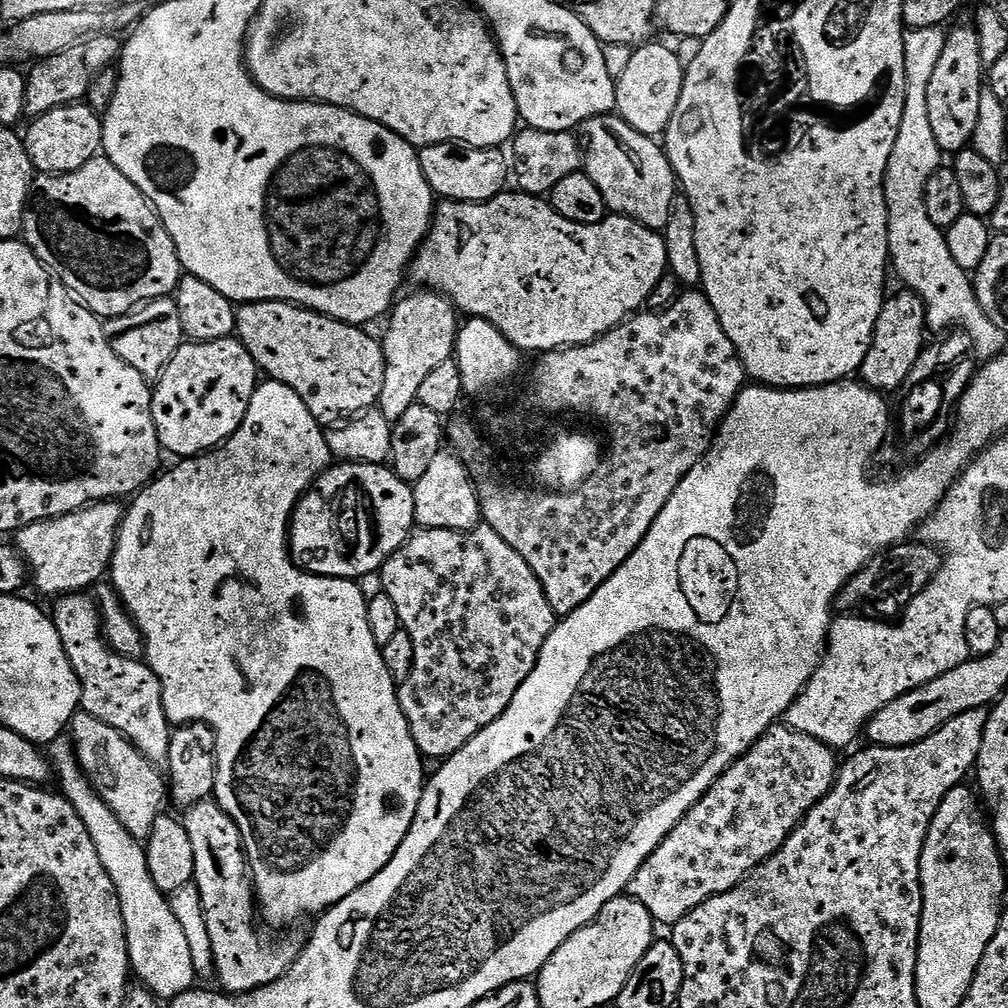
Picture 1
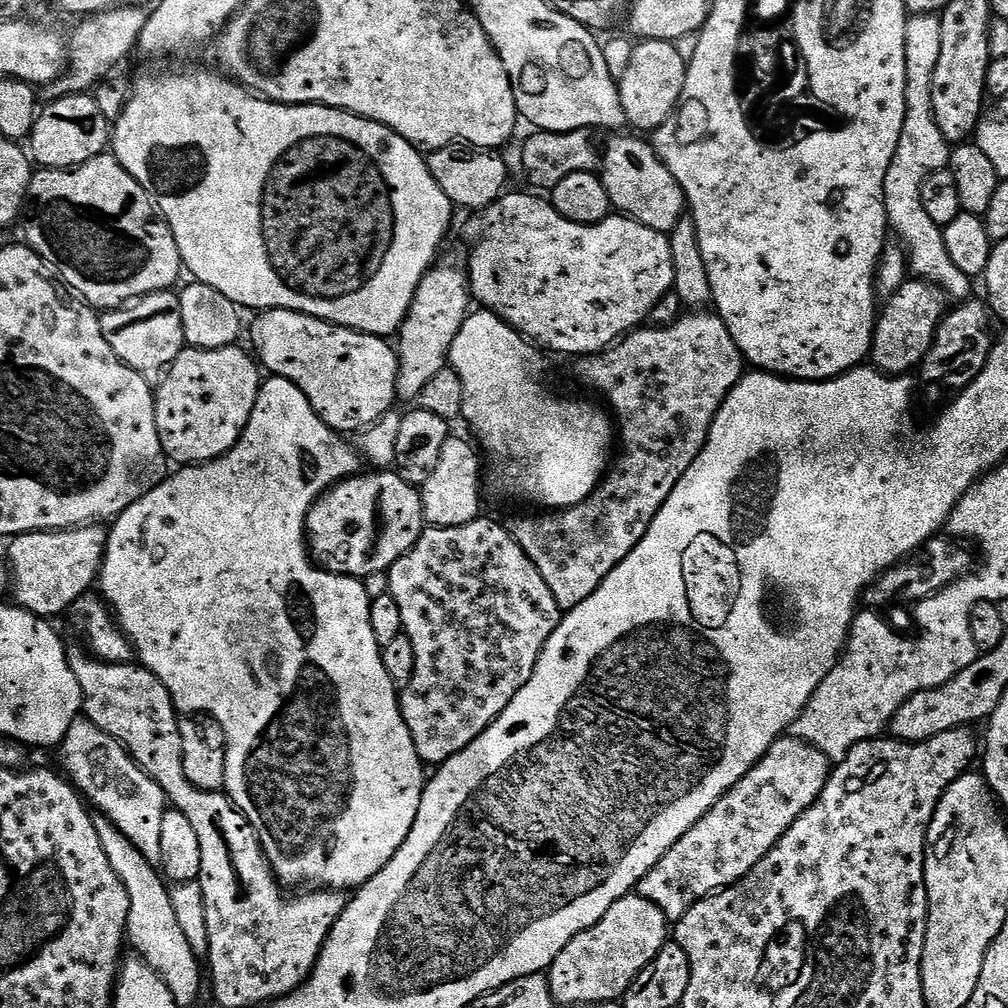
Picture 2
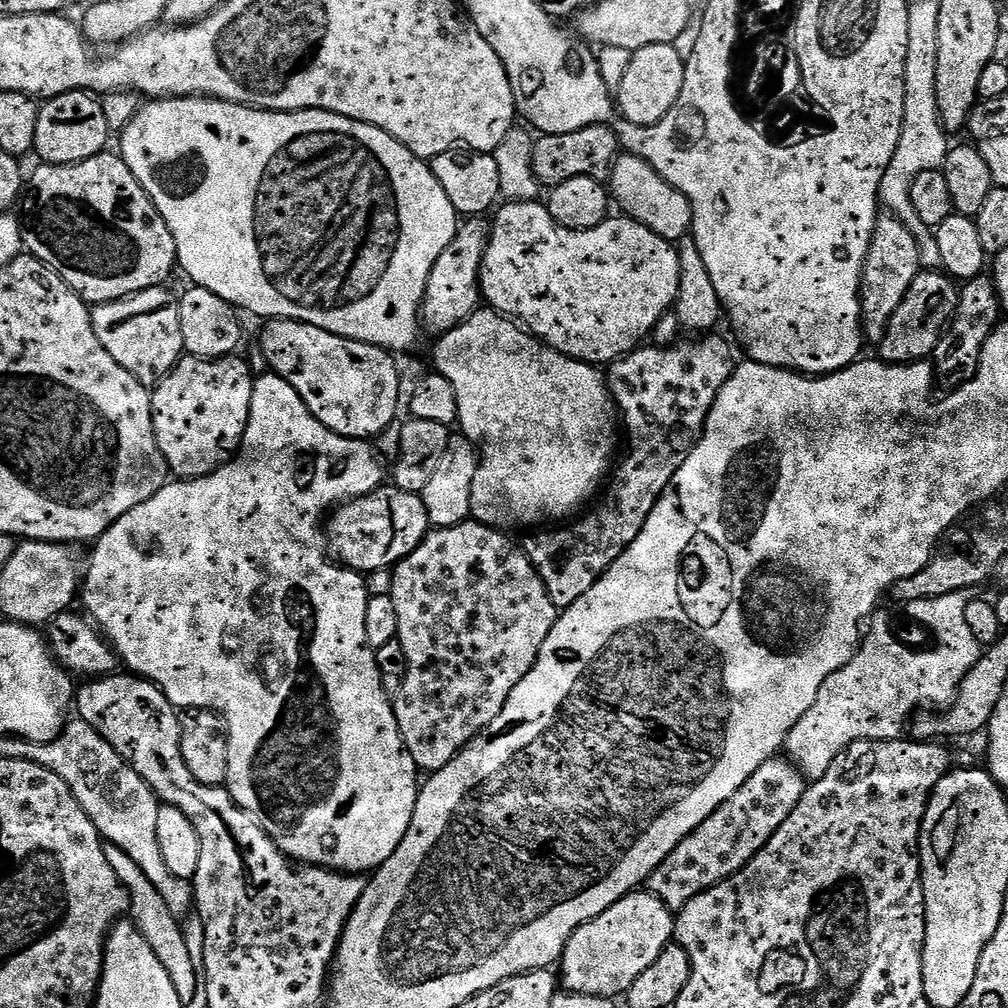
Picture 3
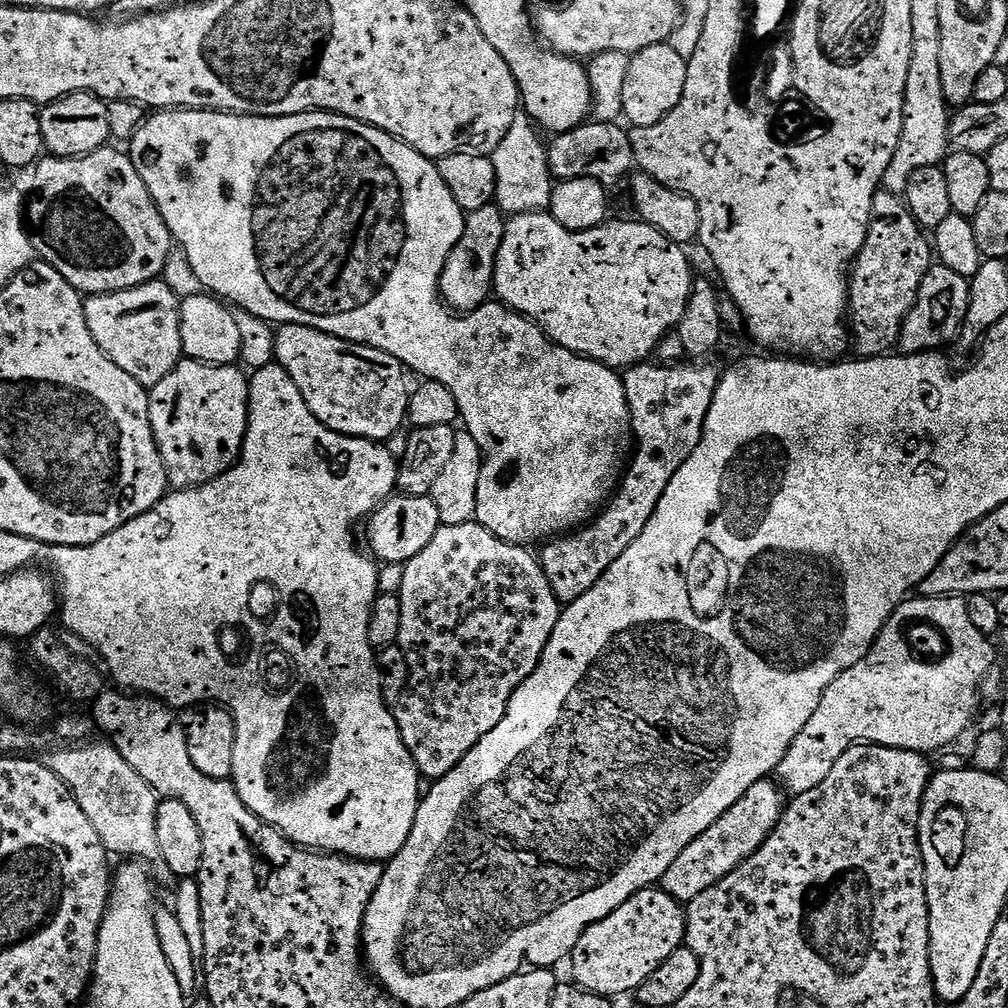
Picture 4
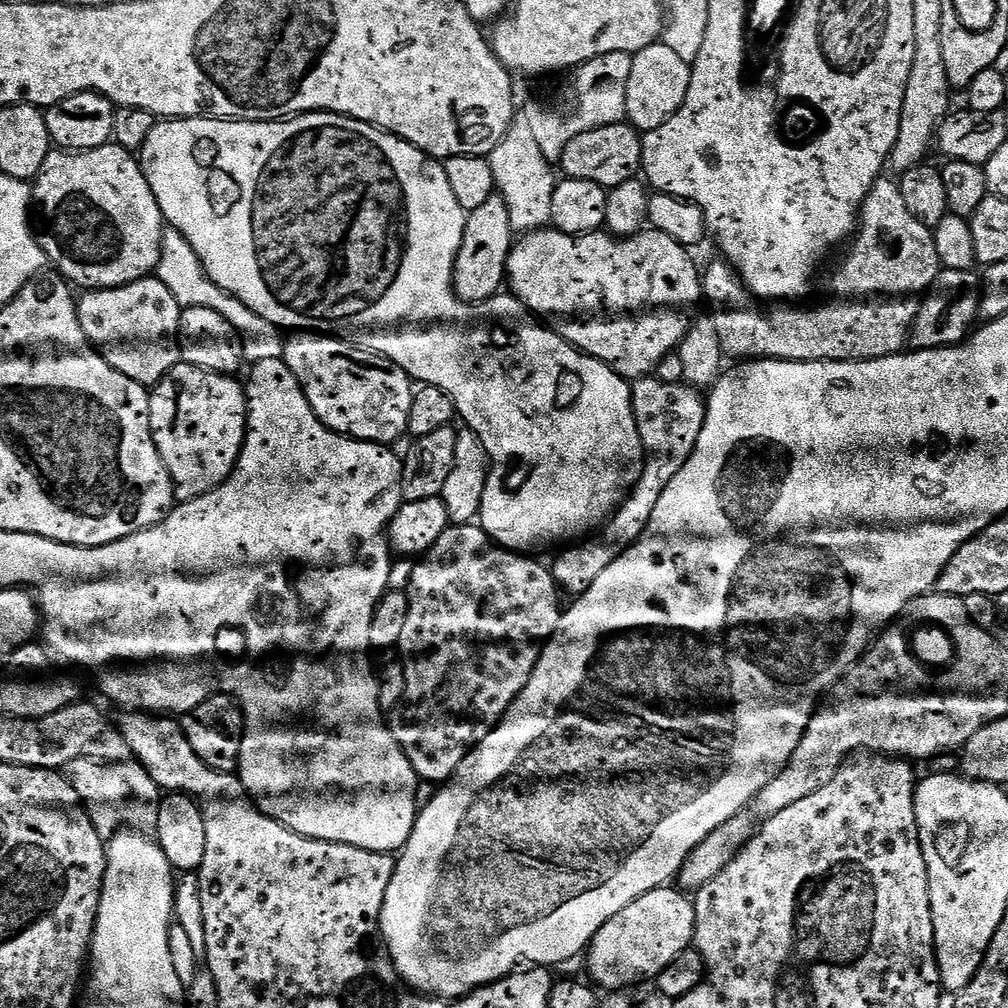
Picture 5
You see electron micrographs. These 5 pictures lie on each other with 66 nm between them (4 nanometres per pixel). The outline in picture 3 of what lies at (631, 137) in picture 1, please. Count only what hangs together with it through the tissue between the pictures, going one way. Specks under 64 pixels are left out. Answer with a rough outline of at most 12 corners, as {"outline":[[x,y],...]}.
{"outline":[[621,154],[610,196],[629,220],[679,242],[692,203],[640,156]]}

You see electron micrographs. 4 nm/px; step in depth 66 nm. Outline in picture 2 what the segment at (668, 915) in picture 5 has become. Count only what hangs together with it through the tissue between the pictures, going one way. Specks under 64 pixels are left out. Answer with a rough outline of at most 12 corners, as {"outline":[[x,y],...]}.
{"outline":[[623,896],[547,969],[557,1005],[620,1000],[670,924]]}

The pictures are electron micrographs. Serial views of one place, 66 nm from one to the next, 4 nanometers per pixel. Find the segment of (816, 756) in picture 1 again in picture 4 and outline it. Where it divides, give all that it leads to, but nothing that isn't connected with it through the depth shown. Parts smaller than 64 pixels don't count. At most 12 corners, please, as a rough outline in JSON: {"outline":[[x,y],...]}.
{"outline":[[754,782],[670,862],[659,887],[686,906],[753,856],[786,807]]}

